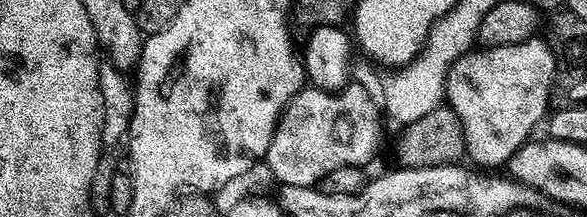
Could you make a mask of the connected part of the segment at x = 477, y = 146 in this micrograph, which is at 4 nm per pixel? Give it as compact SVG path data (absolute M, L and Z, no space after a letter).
M540 35L527 37L513 45L494 45L479 51L481 53L465 53L448 69L448 82L444 88L446 101L464 124L464 144L470 157L472 153L473 159L480 164L477 166L503 166L535 134L532 132L535 131L536 124L545 120L549 112L548 96L554 90L556 64L547 40Z

